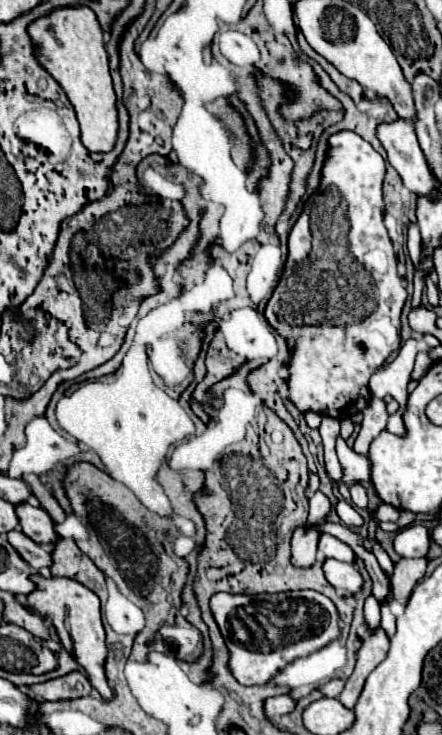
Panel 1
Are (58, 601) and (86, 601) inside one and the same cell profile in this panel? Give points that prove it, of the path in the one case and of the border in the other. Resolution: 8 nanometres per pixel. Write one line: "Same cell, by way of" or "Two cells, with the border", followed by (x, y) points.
Same cell, by way of (60, 600)

